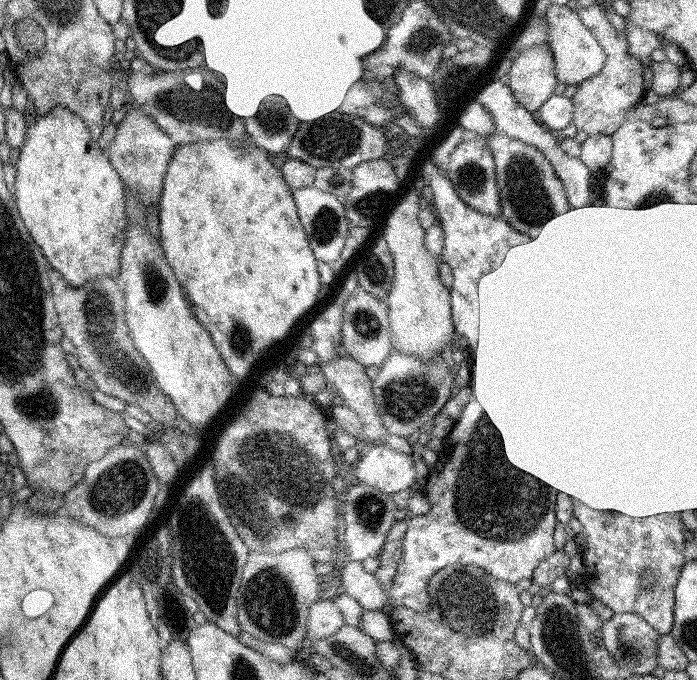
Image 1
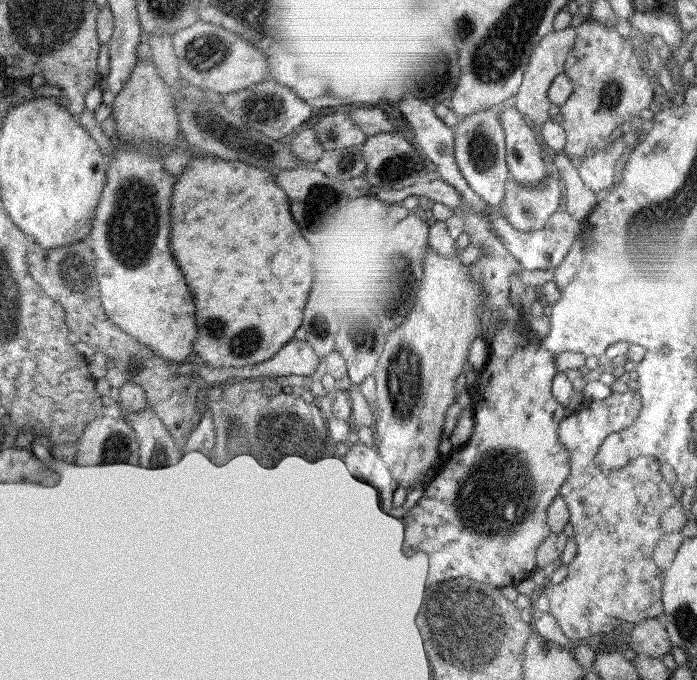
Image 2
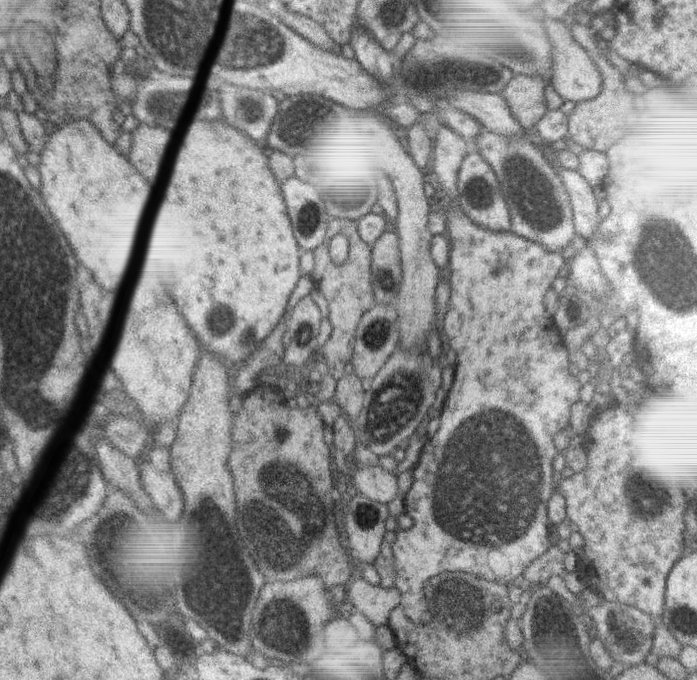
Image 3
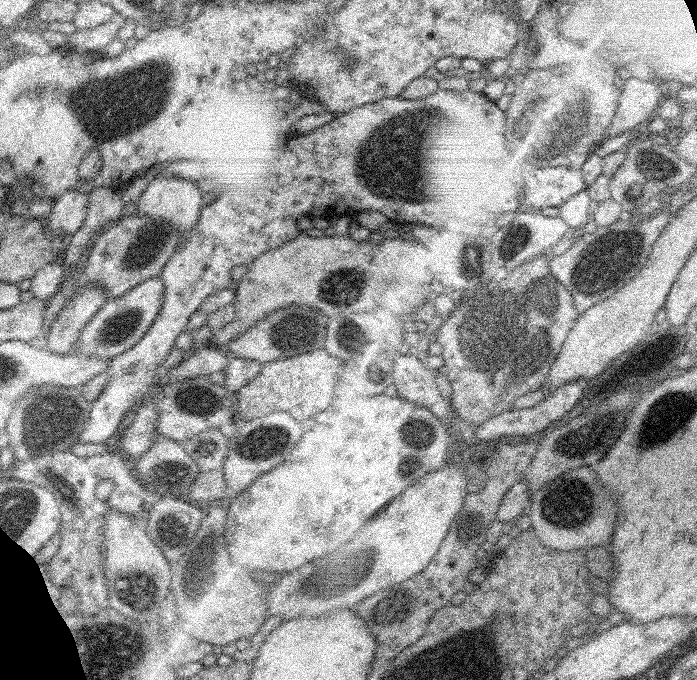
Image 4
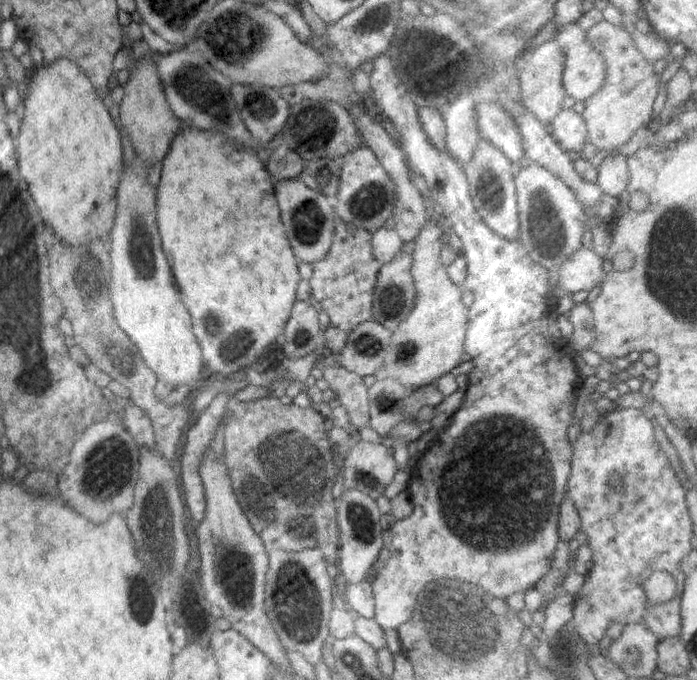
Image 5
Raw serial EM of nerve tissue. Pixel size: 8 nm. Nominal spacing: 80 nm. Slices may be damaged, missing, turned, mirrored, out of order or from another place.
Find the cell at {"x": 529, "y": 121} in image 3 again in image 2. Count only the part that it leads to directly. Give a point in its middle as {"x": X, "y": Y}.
{"x": 547, "y": 61}

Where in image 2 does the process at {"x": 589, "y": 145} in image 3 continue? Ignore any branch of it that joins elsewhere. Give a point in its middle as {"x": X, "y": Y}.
{"x": 609, "y": 86}

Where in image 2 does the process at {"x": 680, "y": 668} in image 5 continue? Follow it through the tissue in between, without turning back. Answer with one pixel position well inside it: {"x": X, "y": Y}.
{"x": 651, "y": 638}

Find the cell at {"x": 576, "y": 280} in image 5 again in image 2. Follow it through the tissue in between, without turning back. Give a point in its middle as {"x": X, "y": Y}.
{"x": 545, "y": 249}

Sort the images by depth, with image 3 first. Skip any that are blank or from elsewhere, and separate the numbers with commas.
3, 1, 5, 4, 2

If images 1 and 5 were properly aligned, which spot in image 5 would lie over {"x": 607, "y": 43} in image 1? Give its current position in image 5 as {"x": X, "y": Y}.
{"x": 620, "y": 58}

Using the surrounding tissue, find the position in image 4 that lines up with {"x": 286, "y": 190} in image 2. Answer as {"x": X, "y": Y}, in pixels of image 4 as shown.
{"x": 250, "y": 487}

